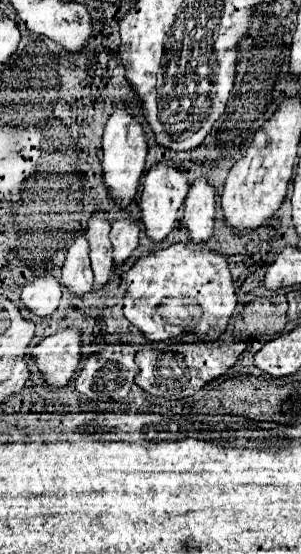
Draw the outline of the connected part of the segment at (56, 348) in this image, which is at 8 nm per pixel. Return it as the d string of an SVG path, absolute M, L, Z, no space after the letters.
M66 327L62 333L44 337L32 349L32 357L36 359L38 369L44 373L44 379L52 389L64 387L78 369L78 363L82 359L80 337L80 329Z

